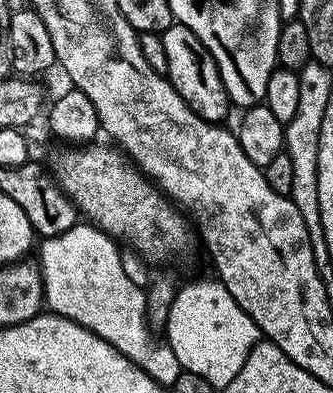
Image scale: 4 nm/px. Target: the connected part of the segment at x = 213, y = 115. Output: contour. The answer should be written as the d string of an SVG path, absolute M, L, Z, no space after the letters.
M176 23L160 36L167 57L166 74L175 91L179 91L179 95L185 100L187 107L195 111L195 115L199 115L205 121L224 122L224 117L228 115L229 109L231 110L231 102L223 87L219 67L215 59L211 59L207 47L203 47L203 43L190 29Z

